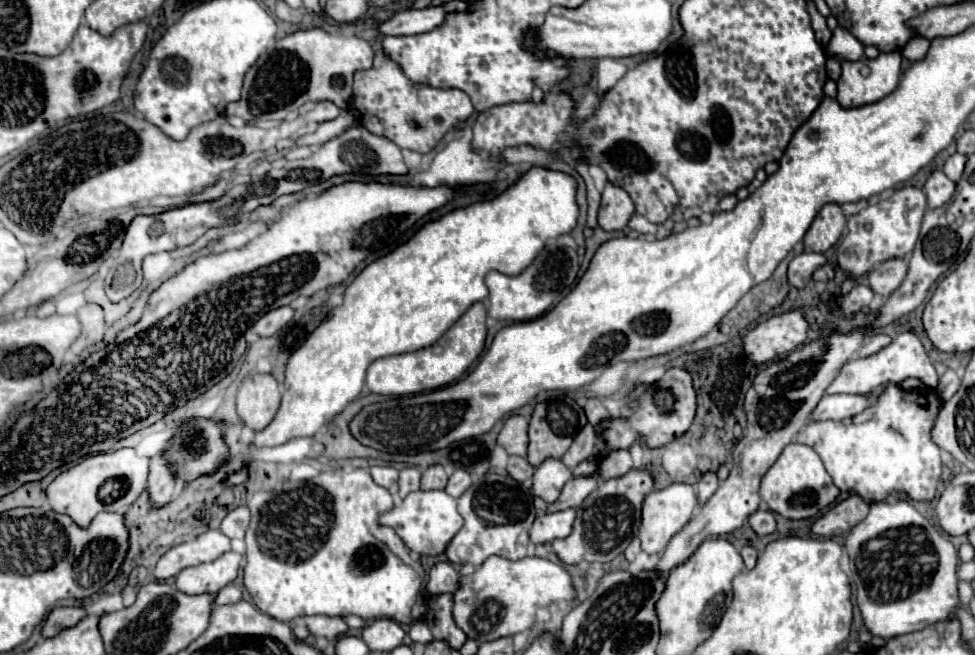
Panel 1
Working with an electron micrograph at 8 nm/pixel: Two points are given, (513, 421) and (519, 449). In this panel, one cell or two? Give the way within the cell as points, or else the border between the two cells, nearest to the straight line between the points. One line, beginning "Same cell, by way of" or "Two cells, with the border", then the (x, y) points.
Same cell, by way of (521, 435)

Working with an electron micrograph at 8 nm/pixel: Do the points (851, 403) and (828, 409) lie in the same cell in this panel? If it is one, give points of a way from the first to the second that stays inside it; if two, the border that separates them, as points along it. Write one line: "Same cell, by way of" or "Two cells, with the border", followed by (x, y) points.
Same cell, by way of (839, 404)

